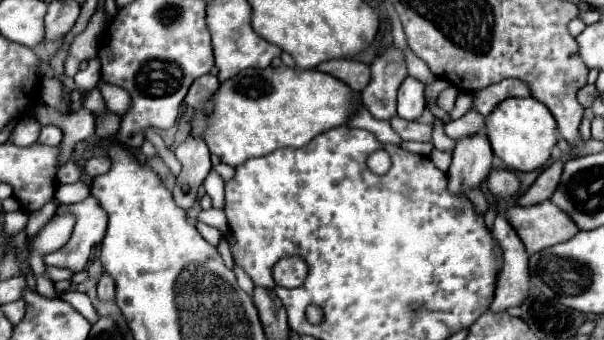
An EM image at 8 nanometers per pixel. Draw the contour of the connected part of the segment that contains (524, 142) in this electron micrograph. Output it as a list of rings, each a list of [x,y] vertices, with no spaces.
[[[512,97],[502,101],[490,117],[486,117],[486,135],[490,139],[494,155],[510,169],[516,171],[534,171],[546,165],[552,155],[552,149],[558,143],[556,137],[556,119],[548,113],[548,107],[532,97],[520,99]]]

